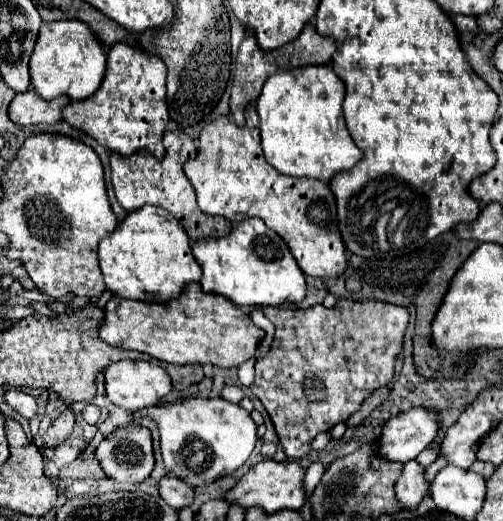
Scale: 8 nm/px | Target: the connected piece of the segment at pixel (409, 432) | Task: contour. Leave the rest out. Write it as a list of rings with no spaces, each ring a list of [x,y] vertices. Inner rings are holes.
[[[412,408],[390,418],[384,424],[374,454],[380,460],[406,464],[414,460],[424,448],[430,446],[430,442],[436,438],[436,432],[438,432],[438,412]]]

